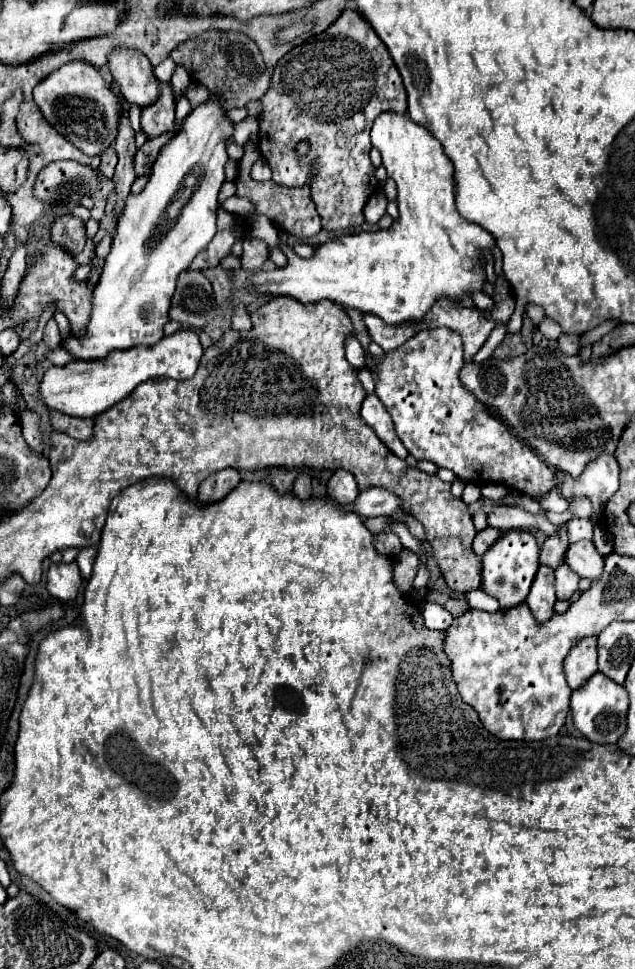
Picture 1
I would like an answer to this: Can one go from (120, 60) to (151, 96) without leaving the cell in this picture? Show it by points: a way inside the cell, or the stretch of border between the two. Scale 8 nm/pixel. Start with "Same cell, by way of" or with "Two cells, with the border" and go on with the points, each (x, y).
Same cell, by way of (127, 91)

